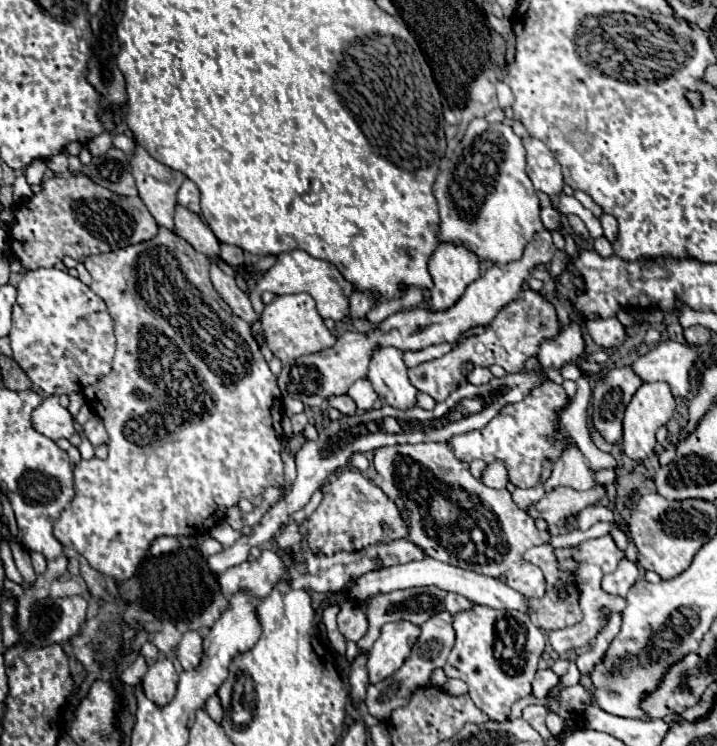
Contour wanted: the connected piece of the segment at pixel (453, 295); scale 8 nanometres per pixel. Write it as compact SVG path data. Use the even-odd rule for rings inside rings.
M441 243L429 259L429 273L435 287L425 293L427 307L439 311L451 307L463 295L465 287L481 277L481 261L463 245Z

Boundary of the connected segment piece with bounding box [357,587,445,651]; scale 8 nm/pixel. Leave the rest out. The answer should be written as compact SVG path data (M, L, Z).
M423 587L423 589L403 589L373 597L365 609L369 629L365 637L357 641L359 649L369 651L375 639L379 637L379 629L389 621L401 619L413 625L423 625L431 615L443 611L443 593L445 591L435 587Z

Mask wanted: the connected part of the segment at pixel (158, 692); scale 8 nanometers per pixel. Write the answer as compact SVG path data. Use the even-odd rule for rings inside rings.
M157 659L145 673L143 677L143 687L145 695L155 701L157 705L167 705L175 697L179 675L169 659Z

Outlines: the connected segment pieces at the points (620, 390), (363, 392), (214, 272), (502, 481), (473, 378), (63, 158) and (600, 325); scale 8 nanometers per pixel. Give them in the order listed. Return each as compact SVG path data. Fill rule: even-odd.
M631 367L611 369L595 383L591 419L593 427L607 443L621 443L623 413L639 385L643 385L643 381L639 381L639 377L631 373Z
M367 379L357 381L357 383L349 389L349 393L347 393L347 395L349 395L351 399L355 399L355 403L357 403L359 411L367 411L367 409L371 409L371 407L373 407L373 403L377 401L375 391L371 389L371 381L367 381Z
M211 263L211 281L213 287L217 289L217 293L221 295L221 299L231 307L231 311L241 317L247 323L253 323L255 319L259 319L259 315L253 311L249 297L235 285L235 277L227 275L223 269L217 267L217 263Z
M493 461L487 465L487 469L483 471L481 475L481 481L487 485L487 487L505 487L509 483L509 473L505 469L505 463L503 461Z
M477 367L471 373L467 373L467 381L473 383L473 385L483 385L483 383L489 383L491 379L493 379L491 371L489 369L483 369L483 367Z
M59 153L59 155L51 157L51 159L47 159L45 163L47 163L47 167L49 167L55 175L61 175L61 173L67 171L67 153Z
M595 319L587 321L587 333L601 349L619 347L625 341L625 327L617 319Z

